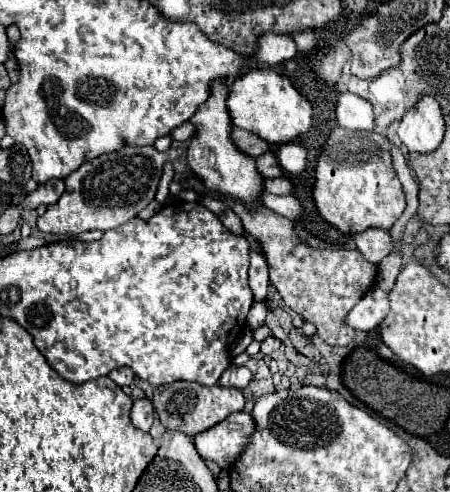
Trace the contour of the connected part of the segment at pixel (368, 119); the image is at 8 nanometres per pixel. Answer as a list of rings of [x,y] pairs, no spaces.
[[[350,92],[344,94],[346,96],[340,96],[336,102],[336,124],[348,130],[372,130],[374,128],[372,104]]]

